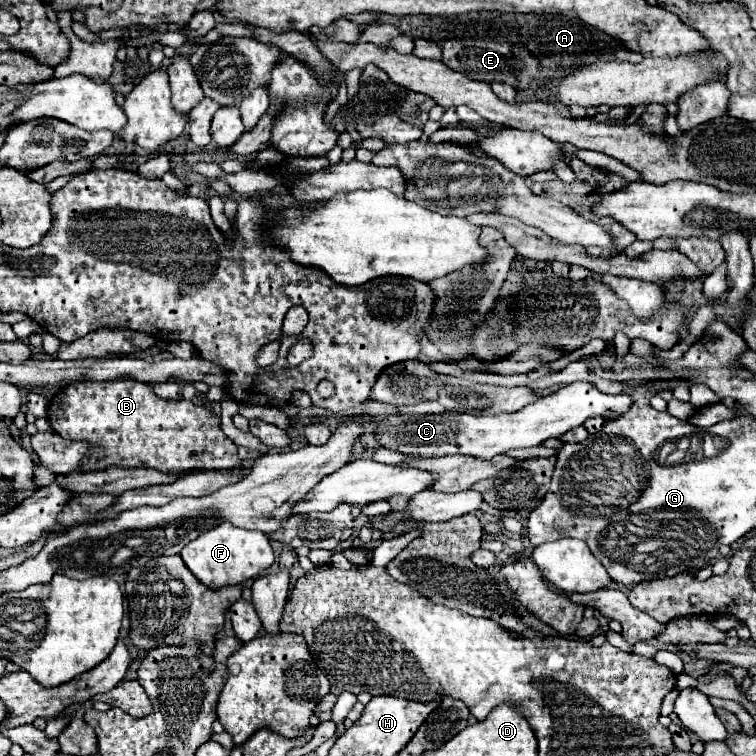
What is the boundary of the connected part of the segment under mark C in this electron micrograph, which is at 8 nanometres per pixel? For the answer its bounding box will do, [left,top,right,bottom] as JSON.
[376,382,632,458]

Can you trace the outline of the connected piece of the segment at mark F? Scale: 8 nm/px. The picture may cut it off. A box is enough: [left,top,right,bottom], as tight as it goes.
[180,522,274,590]

